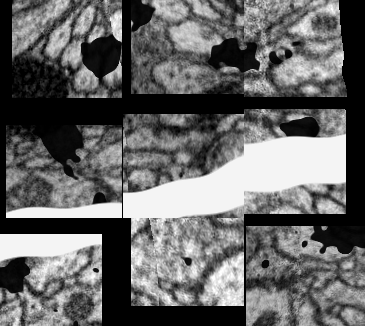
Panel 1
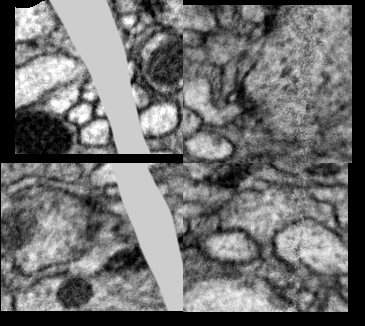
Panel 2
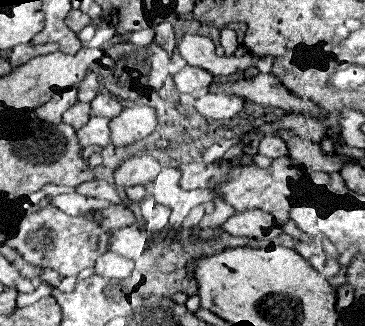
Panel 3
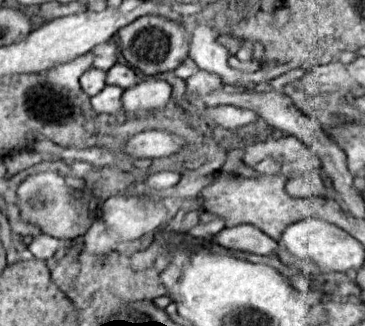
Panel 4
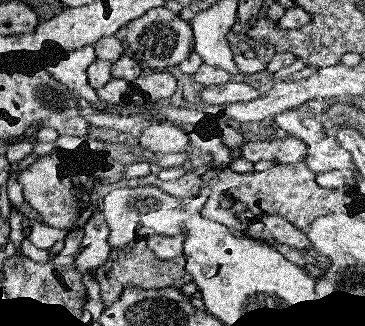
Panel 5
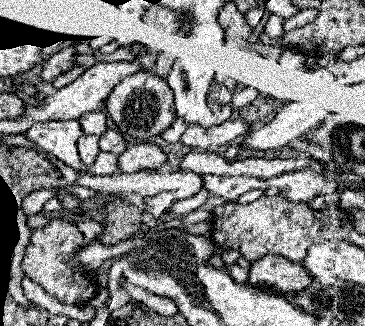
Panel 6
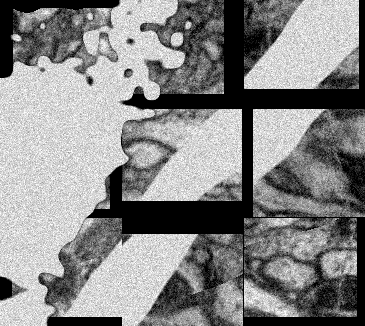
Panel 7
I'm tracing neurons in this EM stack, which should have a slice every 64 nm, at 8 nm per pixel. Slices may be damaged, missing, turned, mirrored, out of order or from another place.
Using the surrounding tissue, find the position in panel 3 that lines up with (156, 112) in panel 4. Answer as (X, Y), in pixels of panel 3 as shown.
(144, 137)

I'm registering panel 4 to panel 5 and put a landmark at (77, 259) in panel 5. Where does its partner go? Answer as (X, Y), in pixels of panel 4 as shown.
(50, 277)

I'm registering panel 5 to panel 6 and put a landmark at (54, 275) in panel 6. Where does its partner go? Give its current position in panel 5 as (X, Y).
(45, 194)

